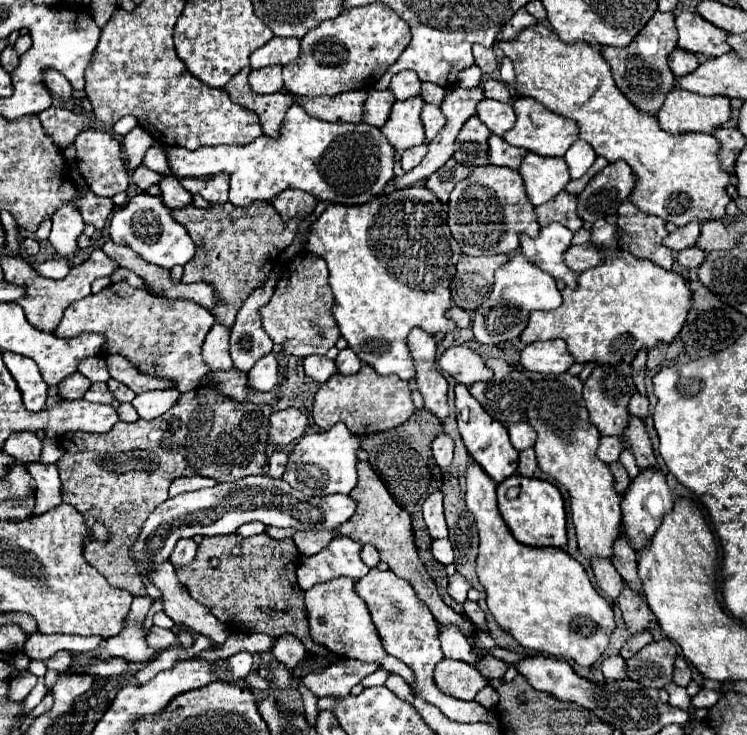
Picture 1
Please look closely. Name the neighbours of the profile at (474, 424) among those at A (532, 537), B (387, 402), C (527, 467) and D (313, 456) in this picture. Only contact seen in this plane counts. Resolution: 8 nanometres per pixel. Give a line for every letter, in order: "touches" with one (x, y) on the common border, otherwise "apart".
A: touches (507, 477)
B: apart
C: touches (517, 463)
D: apart

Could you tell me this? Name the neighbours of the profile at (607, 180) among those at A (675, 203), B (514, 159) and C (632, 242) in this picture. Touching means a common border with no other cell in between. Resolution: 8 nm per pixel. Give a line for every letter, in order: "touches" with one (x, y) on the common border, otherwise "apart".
A: touches (631, 170)
B: apart
C: touches (621, 203)

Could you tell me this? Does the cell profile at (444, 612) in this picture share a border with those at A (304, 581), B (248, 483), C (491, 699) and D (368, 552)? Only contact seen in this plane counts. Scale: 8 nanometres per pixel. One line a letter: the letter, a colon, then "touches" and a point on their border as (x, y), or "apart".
A: touches (350, 537)
B: touches (352, 514)
C: apart
D: touches (375, 548)

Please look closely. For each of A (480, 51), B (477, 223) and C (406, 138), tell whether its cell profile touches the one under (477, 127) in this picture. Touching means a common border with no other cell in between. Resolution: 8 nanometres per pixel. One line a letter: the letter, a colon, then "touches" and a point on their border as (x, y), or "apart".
A: apart
B: touches (480, 166)
C: apart

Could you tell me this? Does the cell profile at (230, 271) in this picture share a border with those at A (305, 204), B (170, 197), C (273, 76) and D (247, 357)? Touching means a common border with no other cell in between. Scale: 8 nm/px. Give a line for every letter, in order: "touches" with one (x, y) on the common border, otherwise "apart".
A: touches (280, 215)
B: touches (181, 208)
C: apart
D: touches (251, 293)

